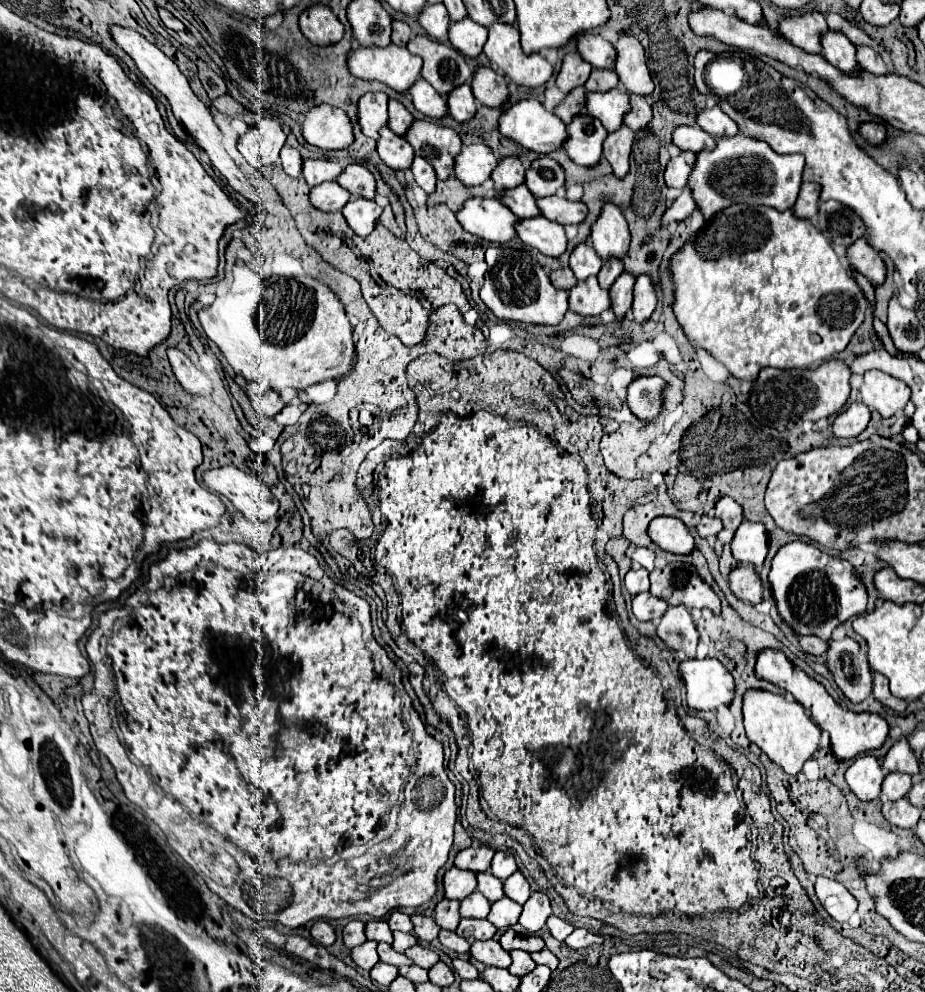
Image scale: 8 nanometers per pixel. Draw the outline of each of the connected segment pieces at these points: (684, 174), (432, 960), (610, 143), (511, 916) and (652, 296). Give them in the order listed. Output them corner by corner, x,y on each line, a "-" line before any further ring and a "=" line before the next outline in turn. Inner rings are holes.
681,152
679,156
671,158
665,170
665,182
671,188
685,188
689,180
689,172
693,168
695,154
693,152
=
415,944
415,946
411,946
411,948
407,948
407,952
405,952
417,966
421,966
421,968
431,968
433,964
437,964
439,962
439,956
437,956
437,952
433,952
429,946
425,946
425,944
=
623,124
619,130
609,132
607,140
603,142
603,154
619,178
623,178
629,170
629,154
631,154
633,138
635,132
=
501,898
495,904
491,904
487,920
497,928
509,928
519,922
519,916
521,916
521,906
509,898
=
649,274
637,276
633,296
635,296
635,300
633,300
633,320
635,322
645,322
653,314
653,310
657,306
655,284
653,284

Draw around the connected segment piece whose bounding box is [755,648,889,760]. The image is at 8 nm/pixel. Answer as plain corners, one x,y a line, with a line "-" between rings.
765,648
759,652
757,656
757,664
755,664
755,674
761,680
767,680
783,690
787,690
789,694
795,696
795,700
811,714
811,718
821,726
821,730
827,730
831,736
831,748
835,752
837,758
841,760
849,760
855,758
867,750
877,750
885,744
887,734
889,734
889,724
879,716
879,714
869,714
869,712
851,712
841,708
825,690
823,684
819,684
817,680
809,678
801,668
793,666
791,660
781,652
781,650
771,650

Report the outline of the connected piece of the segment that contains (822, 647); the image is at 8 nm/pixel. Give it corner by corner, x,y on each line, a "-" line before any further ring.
801,636
799,638
799,644
811,656
823,656
827,652
827,648
829,648
829,644
825,640
815,638
815,636

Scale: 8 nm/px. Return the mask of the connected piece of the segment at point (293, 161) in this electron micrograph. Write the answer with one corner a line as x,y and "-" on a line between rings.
285,146
281,152
281,160
283,160
283,170
289,176
299,176
301,174
301,166
303,166
303,158
299,154
299,150

